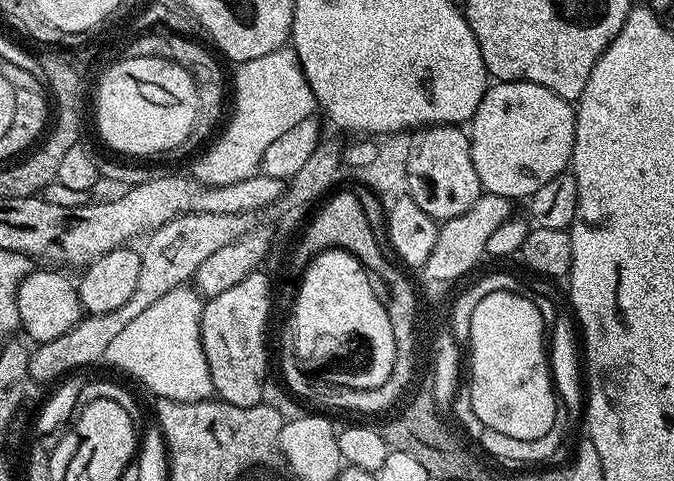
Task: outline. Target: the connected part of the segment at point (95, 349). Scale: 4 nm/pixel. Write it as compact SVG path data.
M186 212L147 233L145 240L148 241L144 248L139 249L142 270L138 270L138 283L134 285L130 299L123 306L118 306L118 310L110 310L110 314L85 315L70 331L62 334L62 338L54 338L54 342L39 345L28 357L29 377L35 383L37 380L40 384L48 384L51 380L59 381L65 374L84 370L80 368L88 368L99 360L103 361L107 357L110 342L114 342L114 338L118 338L118 334L122 334L122 330L126 330L126 326L130 326L130 322L134 322L142 310L154 306L162 294L170 294L170 290L187 285L195 277L198 266L202 266L202 262L206 262L214 250L230 246L230 242L248 231L248 220L249 217L244 214Z

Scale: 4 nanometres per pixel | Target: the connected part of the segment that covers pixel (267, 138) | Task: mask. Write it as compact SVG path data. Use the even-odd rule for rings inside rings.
M285 46L274 50L270 54L262 54L262 58L243 61L236 72L236 101L230 114L238 114L240 120L234 119L231 115L227 117L223 125L224 133L220 136L220 141L201 158L196 164L195 179L205 186L215 186L217 184L233 184L242 182L244 178L250 178L260 172L262 154L270 147L270 142L277 140L280 133L280 122L296 120L296 112L310 112L310 86L306 82L304 72L300 69L300 63L291 47Z

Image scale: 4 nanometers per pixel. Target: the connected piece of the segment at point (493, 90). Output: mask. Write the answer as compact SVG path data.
M525 80L496 82L488 87L482 102L478 102L478 110L472 115L470 139L474 170L478 170L481 189L489 196L504 196L513 202L523 201L571 165L576 141L576 109L569 101L554 94L554 90L546 90L546 86Z

